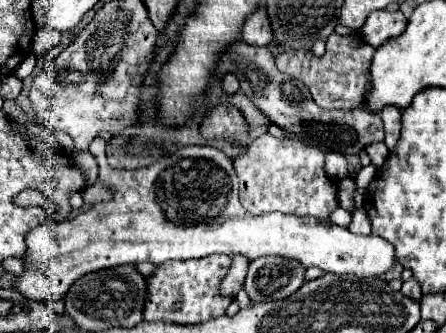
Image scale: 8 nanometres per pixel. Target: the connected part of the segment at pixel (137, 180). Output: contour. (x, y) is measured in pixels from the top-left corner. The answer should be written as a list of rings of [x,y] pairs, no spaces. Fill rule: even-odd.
[[[100,137],[89,145],[89,152],[96,158],[99,178],[113,188],[113,200],[95,204],[89,212],[81,212],[65,222],[53,224],[45,222],[27,236],[27,256],[25,272],[17,278],[17,290],[29,300],[61,300],[69,286],[89,272],[101,268],[113,268],[121,264],[151,262],[163,264],[169,260],[193,260],[209,254],[243,254],[249,260],[257,256],[287,256],[293,258],[305,268],[319,266],[323,272],[333,274],[355,274],[355,276],[383,276],[395,264],[393,246],[379,236],[359,236],[349,230],[335,226],[331,222],[317,220],[313,216],[291,216],[283,212],[271,212],[263,216],[249,214],[237,196],[239,180],[233,168],[233,158],[213,146],[183,146],[173,154],[159,158],[147,168],[141,170],[117,170],[111,168],[106,159],[106,143]]]

